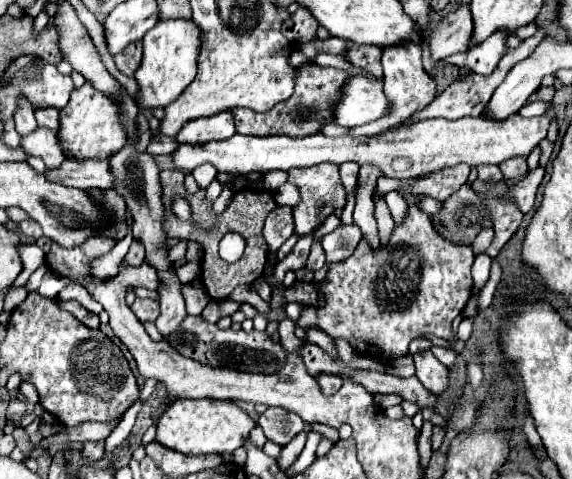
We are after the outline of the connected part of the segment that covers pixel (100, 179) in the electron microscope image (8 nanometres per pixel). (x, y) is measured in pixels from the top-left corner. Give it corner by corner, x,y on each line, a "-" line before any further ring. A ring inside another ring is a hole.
65,160
61,168
47,168
45,178
49,182
75,186
75,188
111,188
113,174
109,172
107,160

